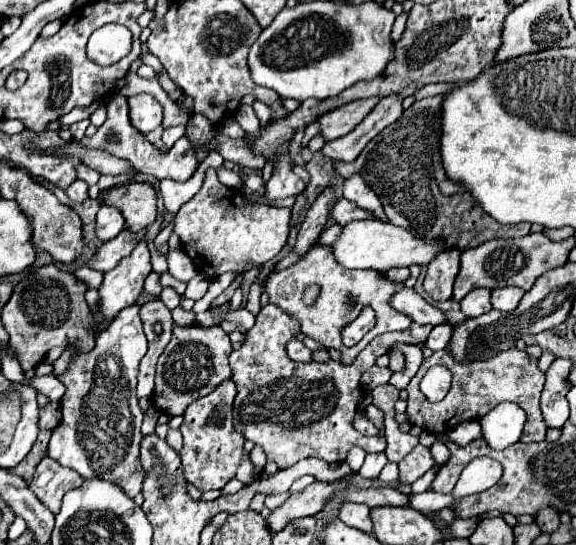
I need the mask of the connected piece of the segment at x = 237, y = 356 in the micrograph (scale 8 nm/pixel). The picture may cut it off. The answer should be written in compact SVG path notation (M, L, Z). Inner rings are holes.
M276 304L262 306L254 328L246 332L242 348L230 354L232 380L238 386L238 396L234 400L234 424L238 426L238 432L256 446L262 446L266 458L276 462L278 468L290 468L298 460L310 456L326 462L342 462L352 446L362 446L366 452L384 452L384 438L362 436L352 426L364 394L360 378L364 370L376 364L378 356L392 348L392 344L420 344L426 340L430 330L432 326L412 322L404 332L388 332L374 338L350 364L334 360L328 364L302 364L286 356L286 344L300 334L298 320Z

